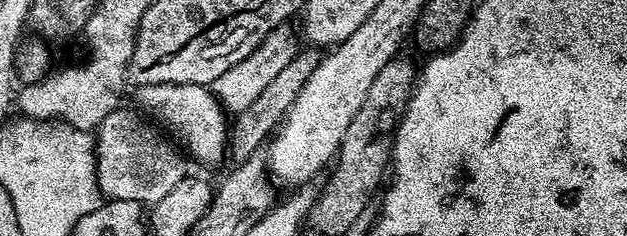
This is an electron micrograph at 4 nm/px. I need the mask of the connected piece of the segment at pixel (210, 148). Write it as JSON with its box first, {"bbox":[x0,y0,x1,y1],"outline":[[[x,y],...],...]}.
{"bbox":[136,83,231,165],"outline":[[[161,83],[142,85],[136,92],[137,101],[141,104],[140,112],[152,118],[158,126],[166,125],[189,148],[190,158],[193,156],[205,165],[217,165],[221,160],[226,160],[227,146],[231,141],[231,125],[221,102],[206,86]]]}

